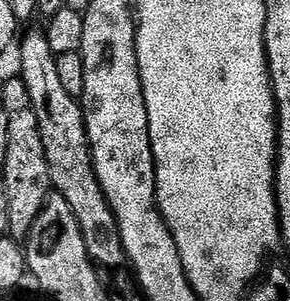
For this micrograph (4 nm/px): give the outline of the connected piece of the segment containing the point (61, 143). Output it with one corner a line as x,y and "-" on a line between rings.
39,30
25,35
17,47
18,74
25,81
25,89
29,89
33,110
37,112
37,125
41,125
41,145
45,145
45,161
49,161
54,194
62,197
69,209
73,209
73,217
77,217
77,225
81,225
81,237
91,262
104,272
115,271
122,263
128,262
128,257
121,241
117,217
97,181
80,100
69,97
69,92
61,86
56,56
53,49
49,49
46,34

